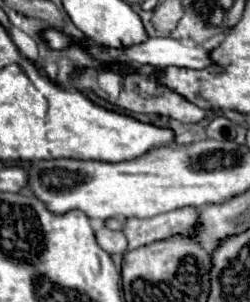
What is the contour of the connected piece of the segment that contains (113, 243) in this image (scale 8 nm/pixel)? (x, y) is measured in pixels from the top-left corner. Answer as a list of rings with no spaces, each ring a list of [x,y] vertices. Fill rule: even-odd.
[[[99,227],[95,231],[95,239],[99,243],[99,247],[103,247],[107,253],[123,253],[127,249],[127,239],[121,231],[111,231],[109,227]]]

